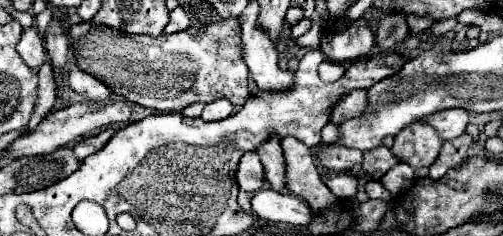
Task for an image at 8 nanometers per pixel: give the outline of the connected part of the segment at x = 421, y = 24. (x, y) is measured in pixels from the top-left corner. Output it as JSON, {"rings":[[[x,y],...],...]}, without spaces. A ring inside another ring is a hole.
{"rings":[[[406,16],[406,20],[408,20],[408,26],[410,26],[410,30],[412,32],[424,32],[426,28],[430,28],[432,24],[434,24],[434,20],[432,18],[416,18],[416,16]]]}

